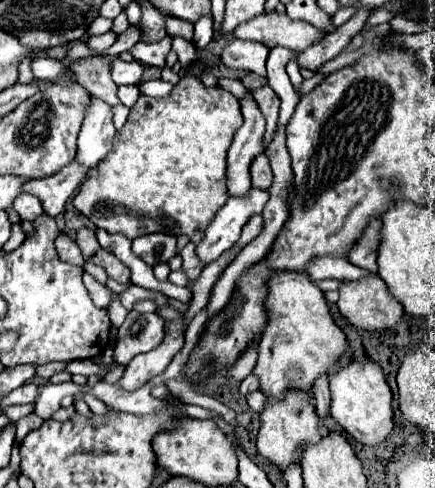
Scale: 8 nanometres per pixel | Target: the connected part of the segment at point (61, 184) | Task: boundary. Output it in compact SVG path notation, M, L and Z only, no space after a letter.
M71 162L69 166L61 168L51 178L25 182L23 192L37 196L43 206L43 212L47 216L55 218L63 212L65 202L73 196L73 192L79 188L79 184L83 182L85 176L87 176L87 170L81 168L77 162Z

